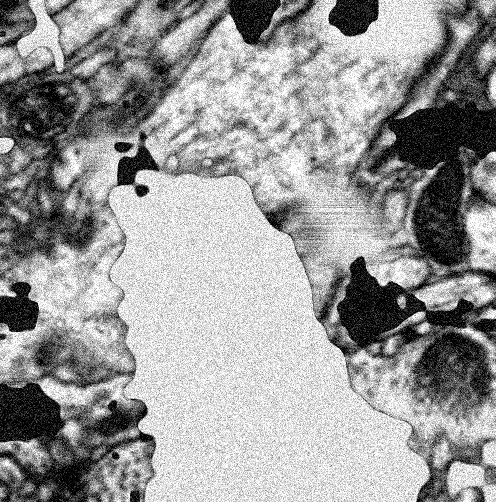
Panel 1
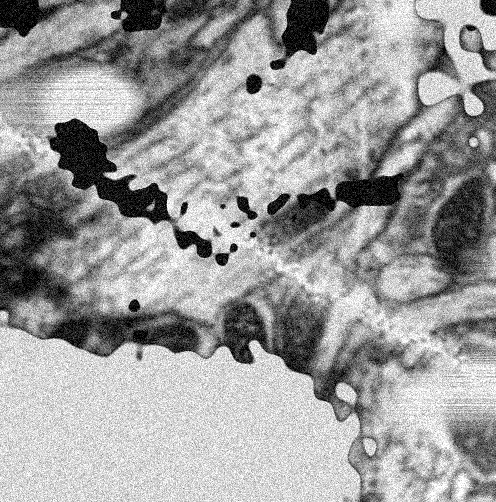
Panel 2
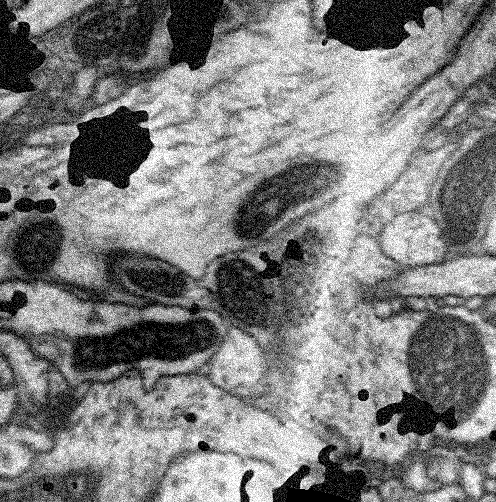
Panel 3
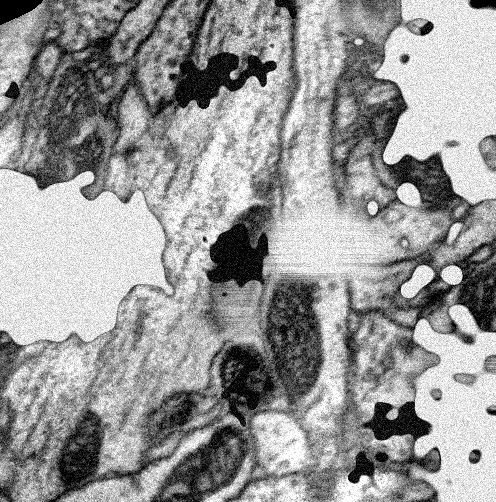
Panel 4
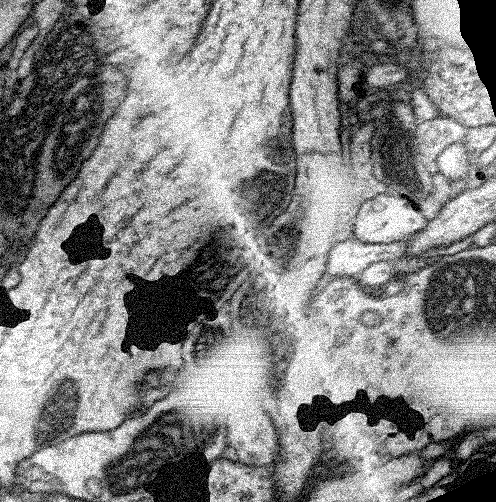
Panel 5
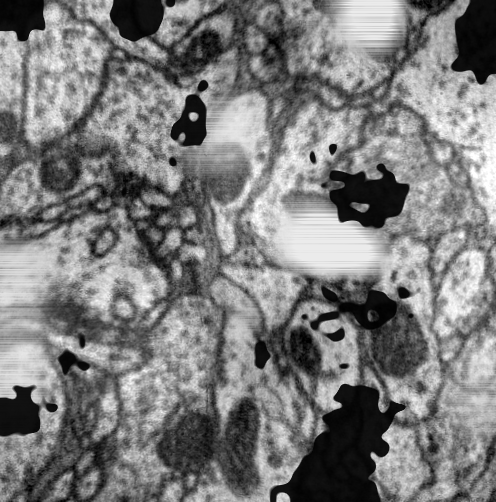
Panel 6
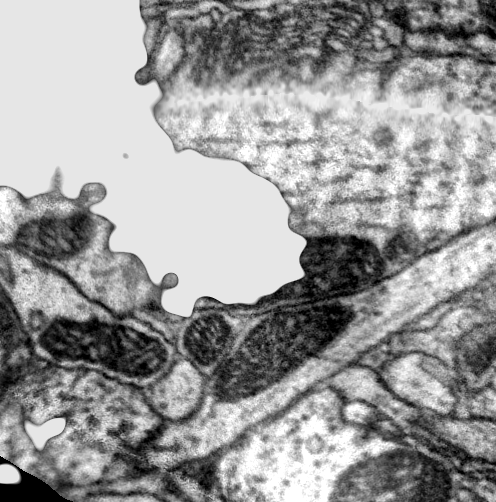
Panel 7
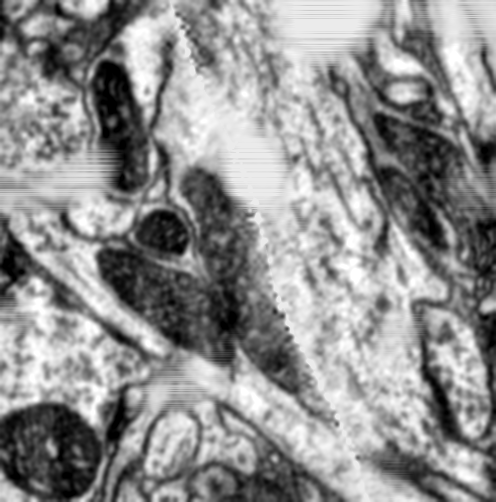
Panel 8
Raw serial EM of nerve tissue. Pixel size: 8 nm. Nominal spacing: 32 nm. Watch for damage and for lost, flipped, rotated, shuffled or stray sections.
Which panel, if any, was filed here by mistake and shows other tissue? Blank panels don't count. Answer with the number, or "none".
6

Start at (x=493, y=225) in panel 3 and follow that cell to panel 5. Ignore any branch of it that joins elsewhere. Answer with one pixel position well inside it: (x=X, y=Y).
(x=453, y=161)

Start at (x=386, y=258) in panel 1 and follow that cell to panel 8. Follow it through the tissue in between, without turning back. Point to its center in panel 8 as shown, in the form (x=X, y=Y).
(x=173, y=437)

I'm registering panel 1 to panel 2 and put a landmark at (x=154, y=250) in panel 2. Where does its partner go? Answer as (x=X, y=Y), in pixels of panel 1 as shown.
(x=114, y=250)

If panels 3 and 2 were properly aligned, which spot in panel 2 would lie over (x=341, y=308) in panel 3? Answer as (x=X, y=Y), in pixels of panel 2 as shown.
(x=358, y=372)

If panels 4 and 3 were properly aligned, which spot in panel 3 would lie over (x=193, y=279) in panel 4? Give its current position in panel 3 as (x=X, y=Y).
(x=228, y=184)

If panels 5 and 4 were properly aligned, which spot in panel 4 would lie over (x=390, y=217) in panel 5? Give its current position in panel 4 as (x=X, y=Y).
(x=414, y=224)

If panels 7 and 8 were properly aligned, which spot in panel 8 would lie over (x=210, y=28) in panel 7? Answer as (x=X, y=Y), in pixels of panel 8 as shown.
(x=433, y=123)

